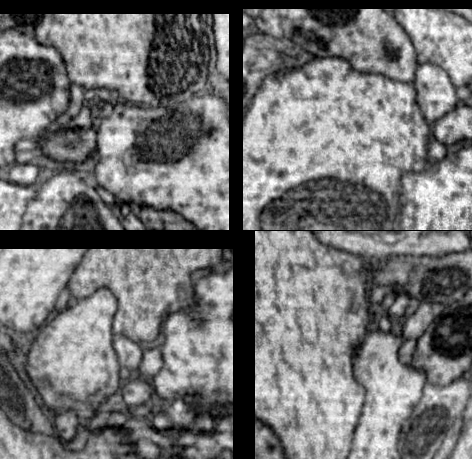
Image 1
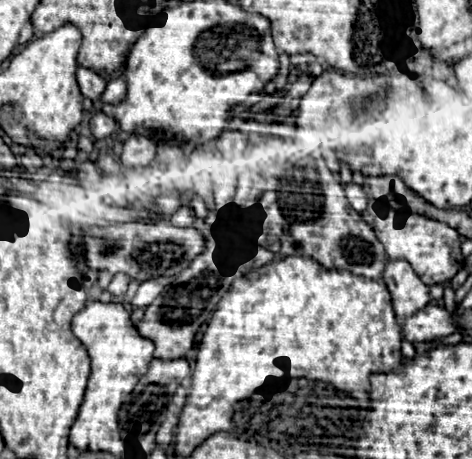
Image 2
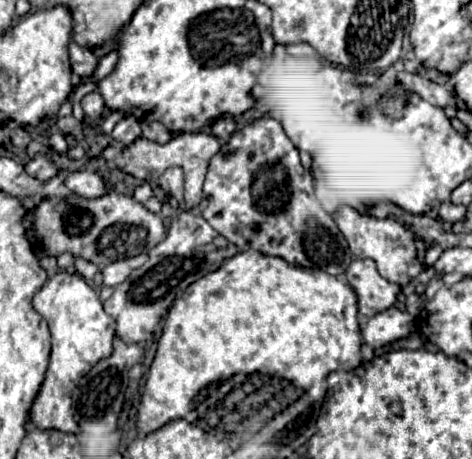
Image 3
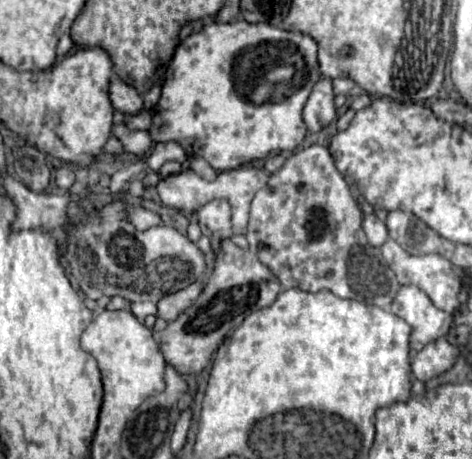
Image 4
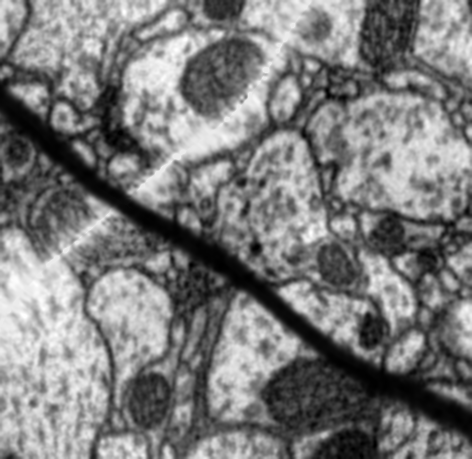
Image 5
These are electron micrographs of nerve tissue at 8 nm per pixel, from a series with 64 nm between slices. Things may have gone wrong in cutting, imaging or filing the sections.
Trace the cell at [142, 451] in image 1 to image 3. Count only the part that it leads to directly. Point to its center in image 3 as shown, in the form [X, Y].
[143, 159]

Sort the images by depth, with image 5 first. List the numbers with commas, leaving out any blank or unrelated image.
5, 4, 3, 2, 1

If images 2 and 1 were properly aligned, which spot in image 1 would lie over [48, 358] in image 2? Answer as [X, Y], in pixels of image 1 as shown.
[326, 383]

